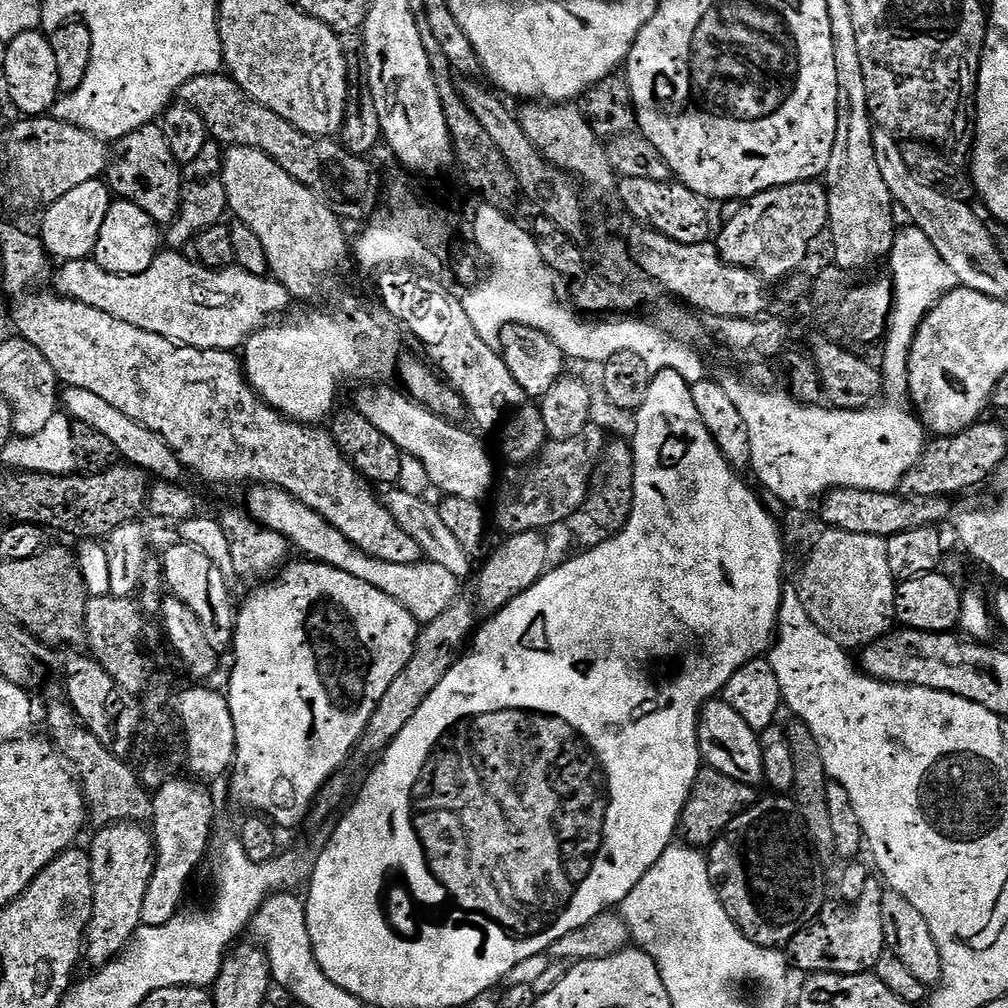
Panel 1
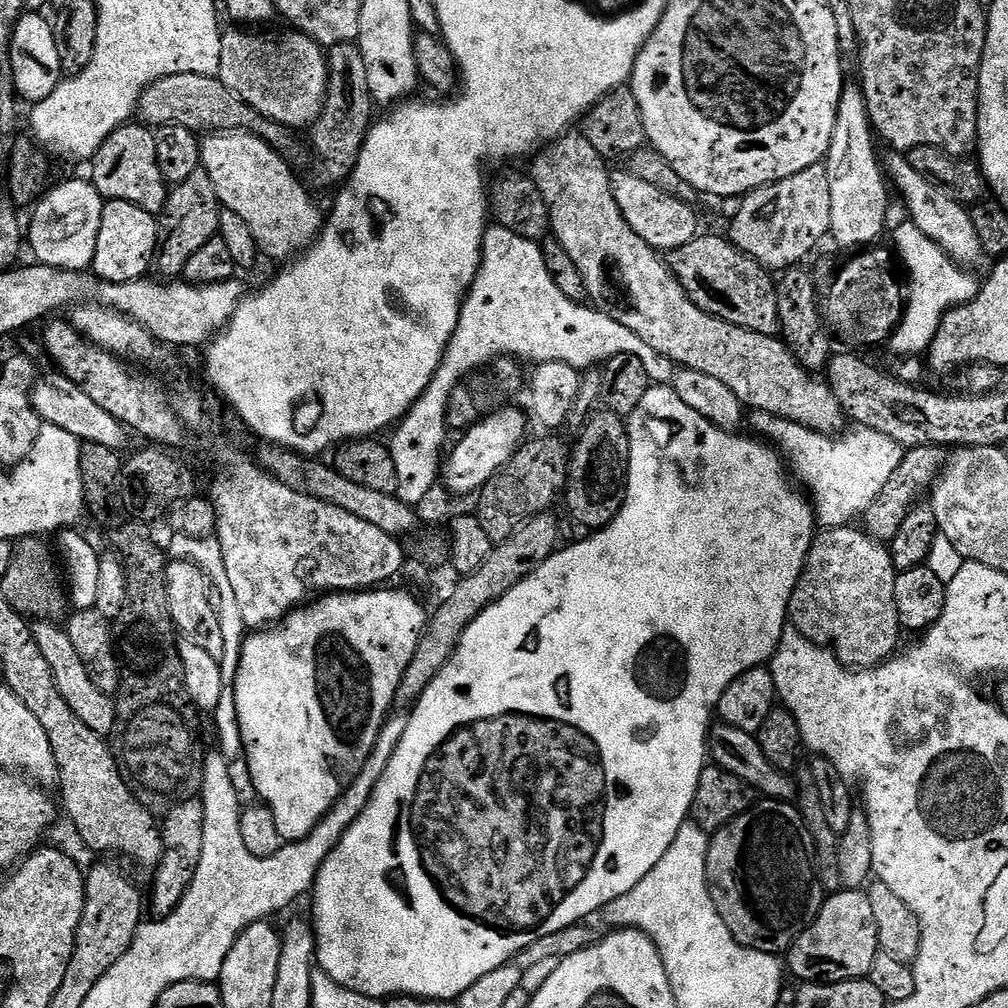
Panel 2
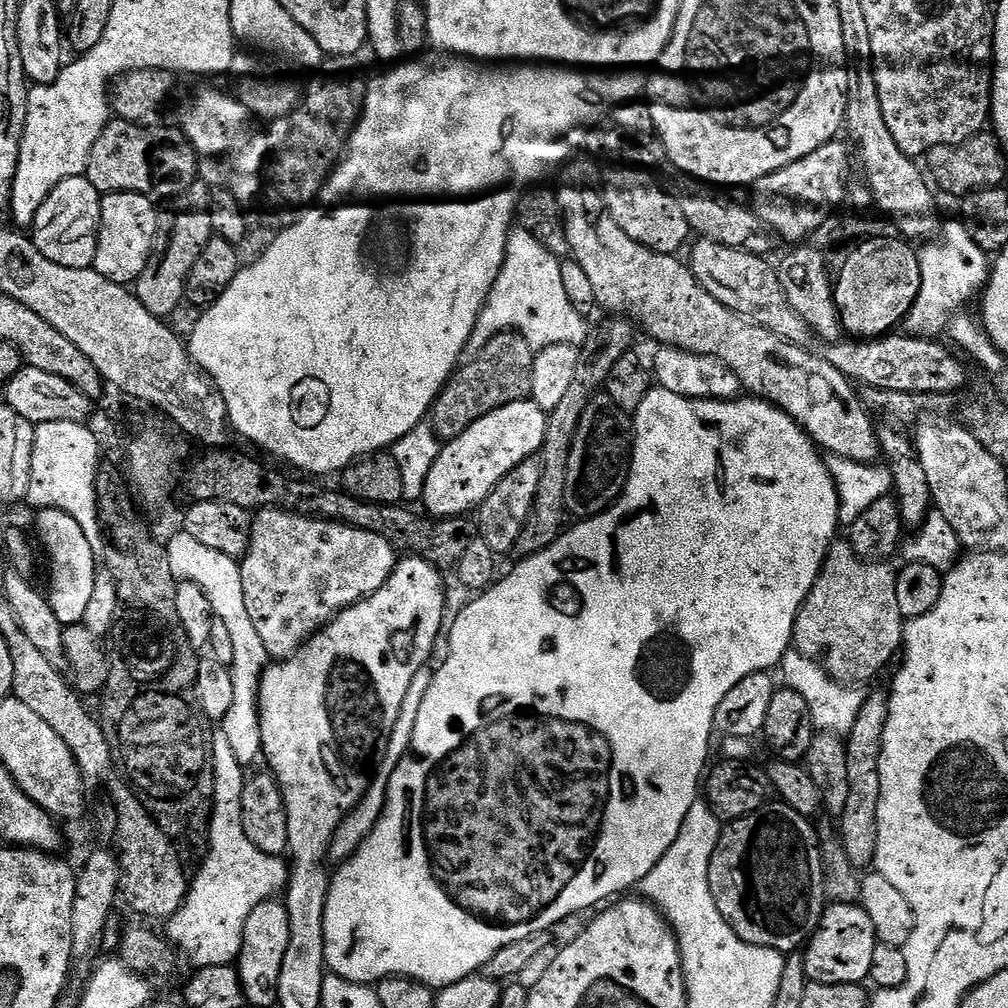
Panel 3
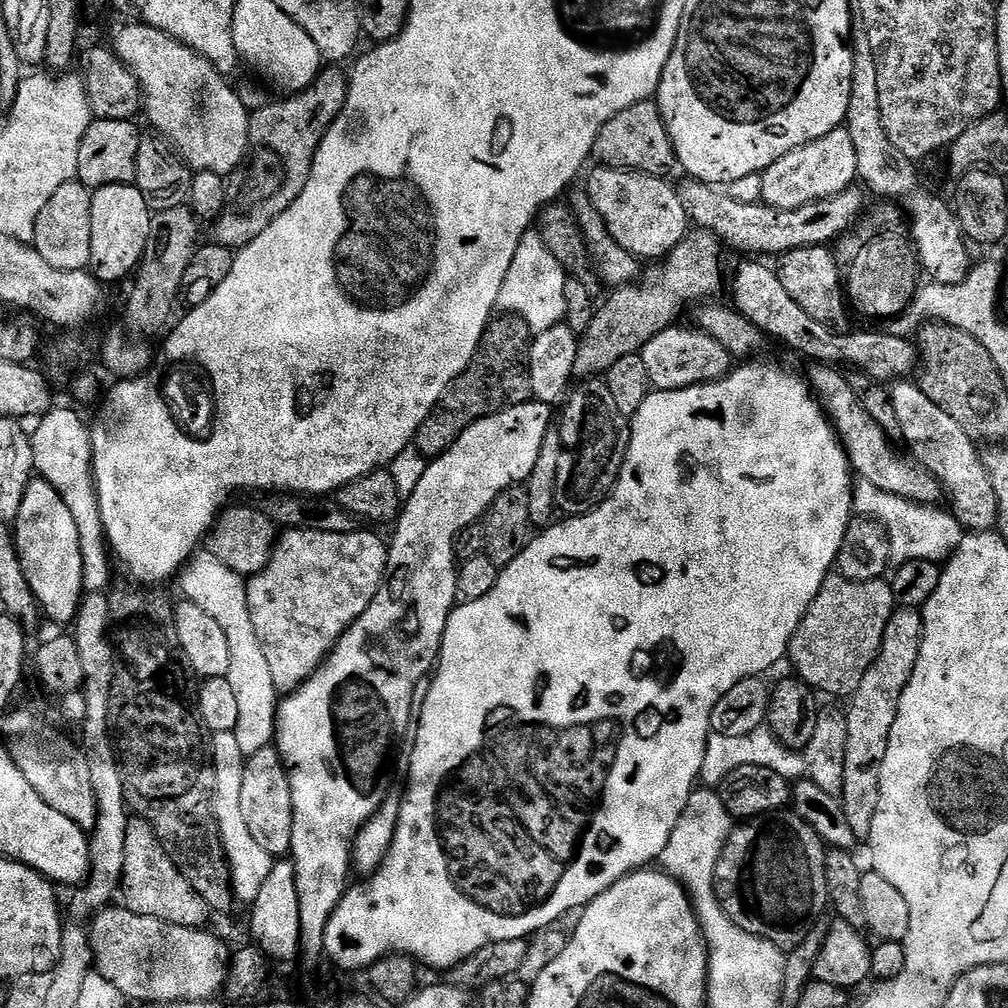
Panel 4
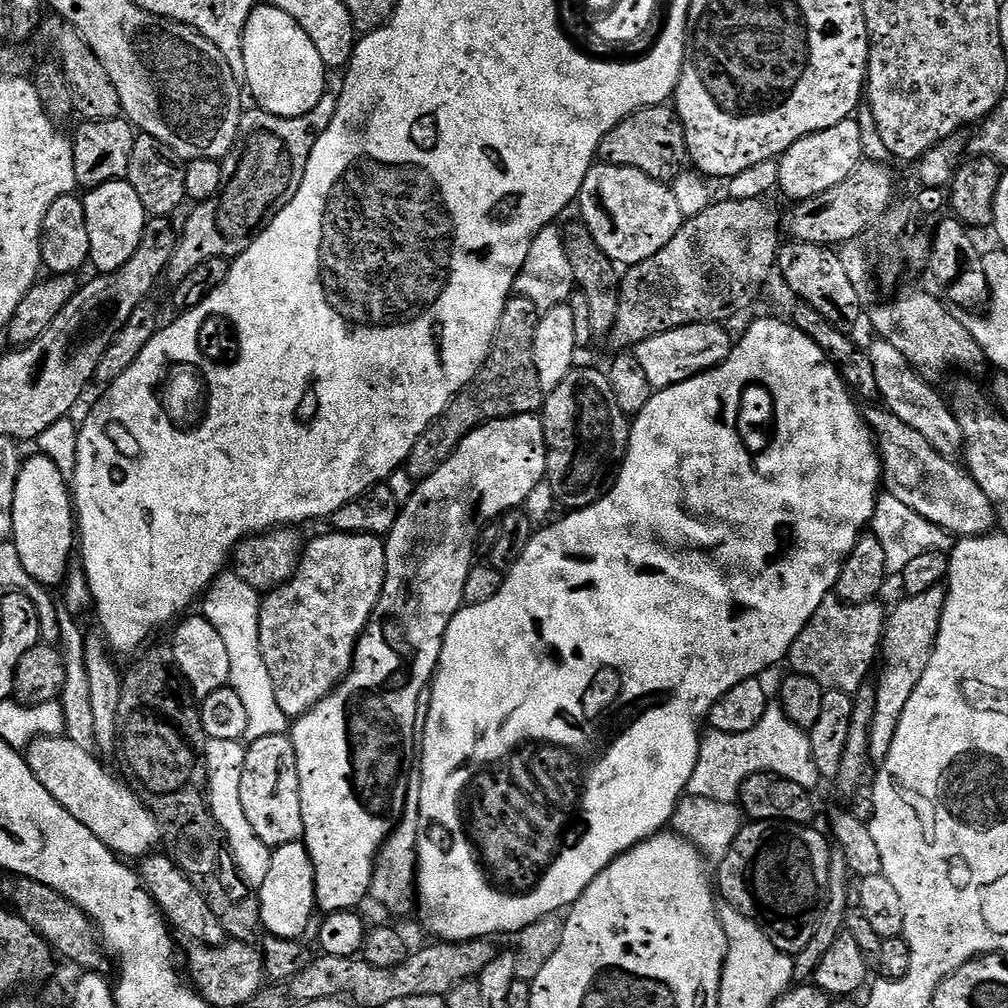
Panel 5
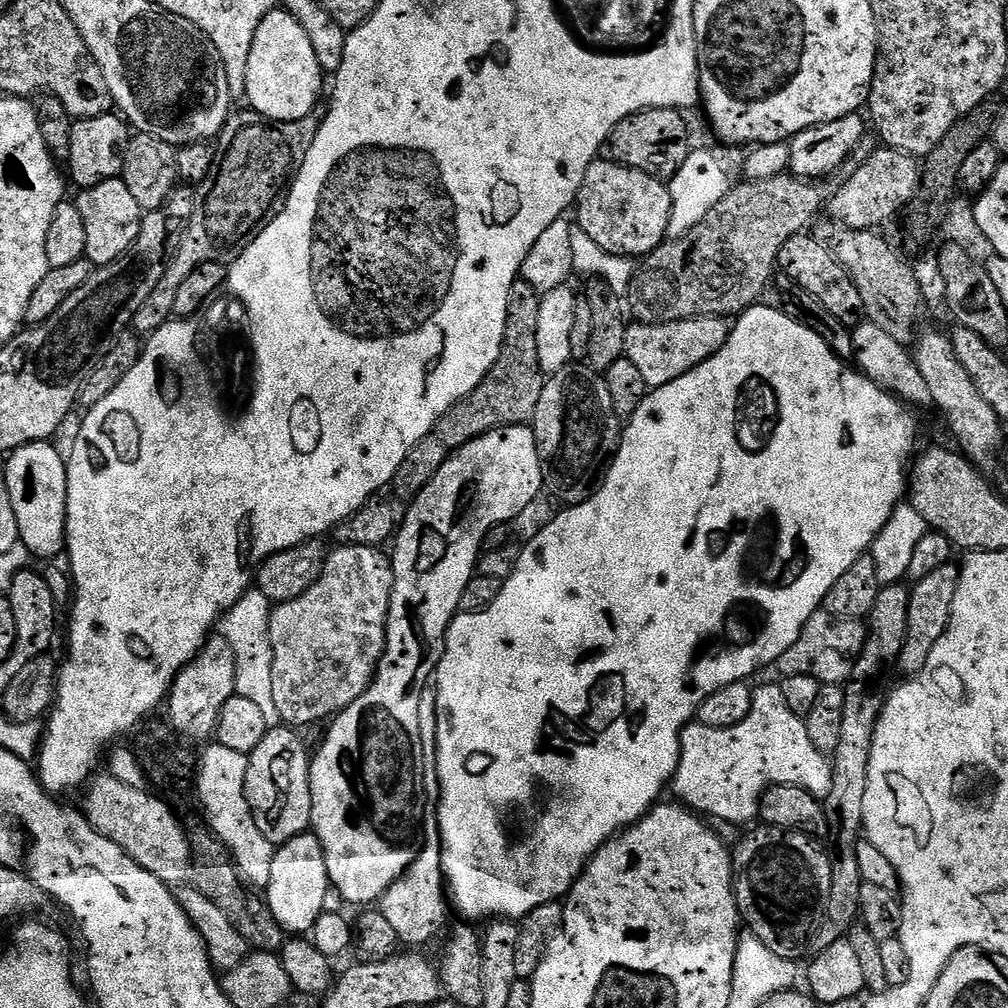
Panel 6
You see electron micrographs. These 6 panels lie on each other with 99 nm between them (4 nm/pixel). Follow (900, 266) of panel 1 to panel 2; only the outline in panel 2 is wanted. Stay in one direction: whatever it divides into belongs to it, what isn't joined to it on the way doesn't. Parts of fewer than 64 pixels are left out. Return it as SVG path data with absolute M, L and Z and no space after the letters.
M905 220L904 223L898 225L892 236L896 244L896 254L899 261L902 262L908 272L908 280L906 278L906 301L903 308L902 318L895 327L892 335L888 340L888 347L895 353L898 358L919 357L927 353L928 348L933 342L934 334L937 333L938 326L941 324L941 318L952 308L959 305L969 304L980 292L979 279L975 279L967 269L957 264L945 254L940 247L911 220Z

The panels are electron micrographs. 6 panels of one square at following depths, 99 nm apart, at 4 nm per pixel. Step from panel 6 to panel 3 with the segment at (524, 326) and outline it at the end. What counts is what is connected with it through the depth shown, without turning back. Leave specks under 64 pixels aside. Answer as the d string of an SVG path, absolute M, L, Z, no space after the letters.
M500 332L490 338L480 352L468 358L472 360L465 359L432 403L430 423L438 439L447 442L458 438L458 434L470 430L478 418L486 418L486 414L510 406L510 402L529 399L534 382L535 357L534 349L519 334Z

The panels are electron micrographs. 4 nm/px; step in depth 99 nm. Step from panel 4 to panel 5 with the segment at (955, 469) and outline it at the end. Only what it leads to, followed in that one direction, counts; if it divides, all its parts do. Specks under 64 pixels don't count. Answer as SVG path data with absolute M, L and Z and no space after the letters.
M879 338L873 341L872 348L867 349L867 354L870 362L874 362L874 374L878 377L878 390L883 407L898 418L902 418L906 426L918 430L918 434L921 434L922 438L944 457L948 459L957 457L963 449L961 427L958 426L947 399L945 397L943 399L934 389L937 387L922 379L912 369L912 364L902 354L902 350L897 350L895 346L890 346L890 342Z

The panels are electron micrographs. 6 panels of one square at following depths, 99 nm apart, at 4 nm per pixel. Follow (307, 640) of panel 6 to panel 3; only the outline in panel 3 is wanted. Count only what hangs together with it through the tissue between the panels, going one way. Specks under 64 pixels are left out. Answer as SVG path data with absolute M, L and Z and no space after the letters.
M281 508L259 509L250 524L248 548L244 551L244 555L240 560L240 574L242 595L246 598L246 611L250 613L250 622L254 622L254 630L258 630L258 638L262 638L262 646L266 646L269 657L273 661L279 662L293 656L304 645L304 641L309 640L325 624L329 624L342 609L349 608L351 604L357 604L359 600L365 600L368 596L373 596L386 582L386 578L390 578L390 574L396 568L397 563L398 553L396 549L390 546L390 542L386 542L386 538L378 538L378 534L370 534L366 530L351 528L349 524L335 524L333 520L315 520L309 516L283 512Z

